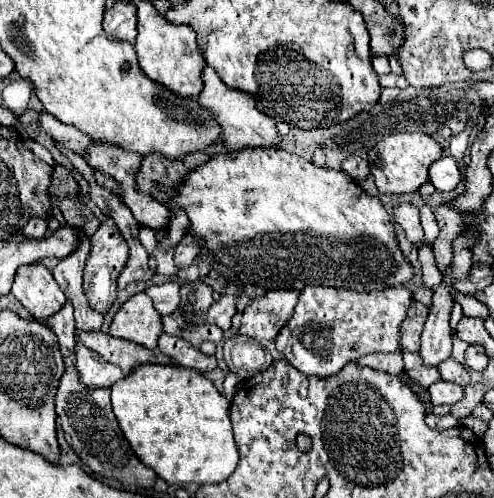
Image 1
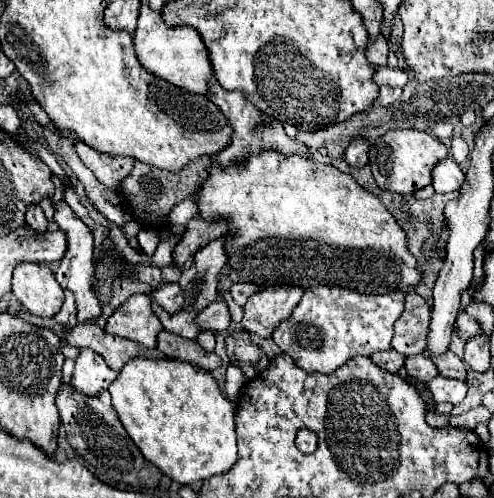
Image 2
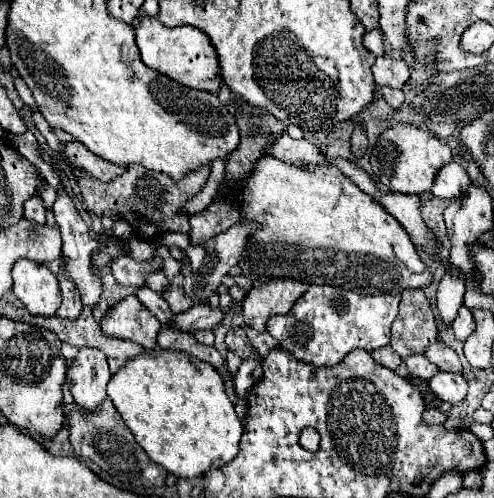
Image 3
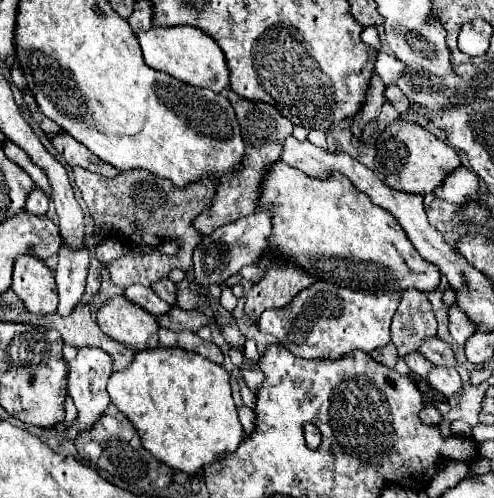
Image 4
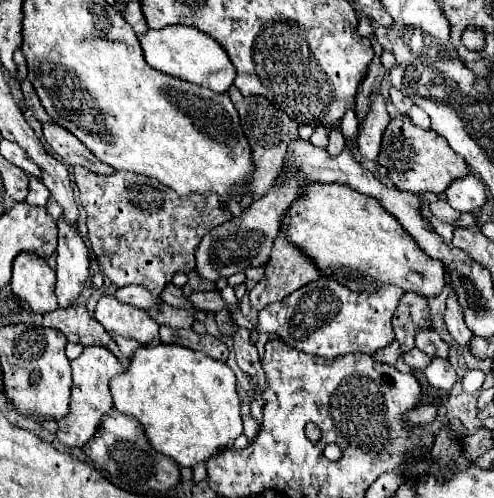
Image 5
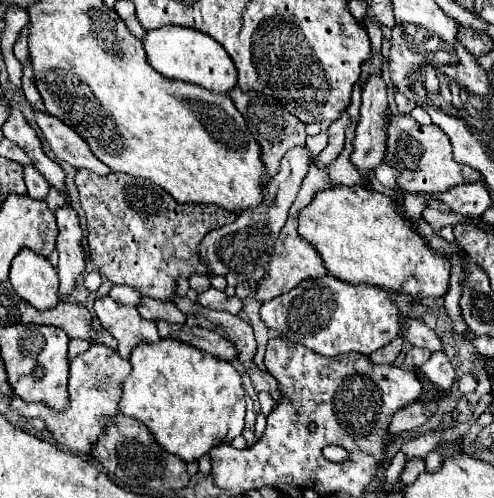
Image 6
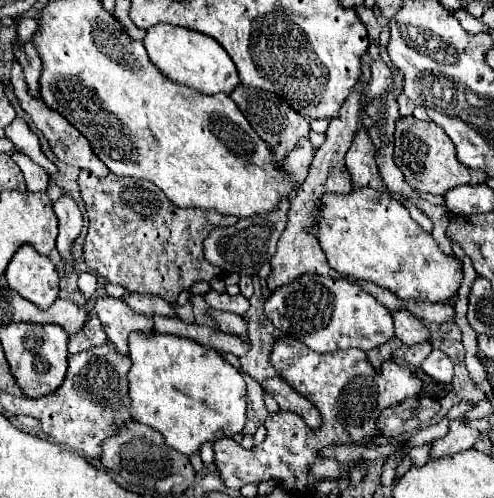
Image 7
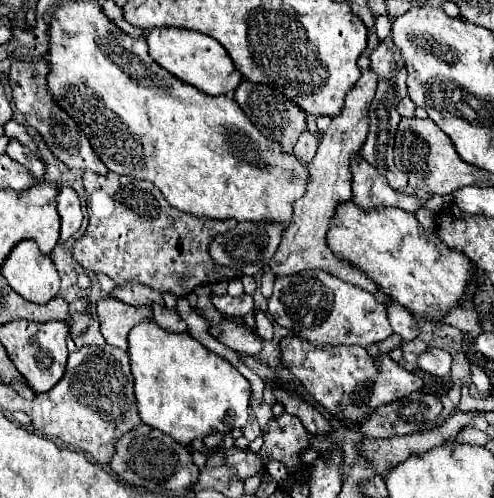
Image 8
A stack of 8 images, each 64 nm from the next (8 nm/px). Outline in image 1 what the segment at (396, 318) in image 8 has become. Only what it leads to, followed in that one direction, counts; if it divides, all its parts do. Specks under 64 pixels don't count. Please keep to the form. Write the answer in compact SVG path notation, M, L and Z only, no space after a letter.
M452 356L448 360L444 360L444 364L438 364L438 370L440 370L442 380L450 380L450 382L456 382L456 384L462 384L462 386L466 386L470 382L468 370Z

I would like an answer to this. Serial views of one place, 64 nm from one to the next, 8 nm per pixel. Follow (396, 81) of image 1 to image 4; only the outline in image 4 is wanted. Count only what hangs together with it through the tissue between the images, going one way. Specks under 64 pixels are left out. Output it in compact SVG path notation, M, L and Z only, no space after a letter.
M380 52L380 54L378 54L378 60L376 60L376 68L374 68L374 70L382 76L384 84L386 84L386 86L390 86L390 84L394 84L396 76L402 76L402 72L404 72L404 64L402 64L402 62L398 62L392 54Z

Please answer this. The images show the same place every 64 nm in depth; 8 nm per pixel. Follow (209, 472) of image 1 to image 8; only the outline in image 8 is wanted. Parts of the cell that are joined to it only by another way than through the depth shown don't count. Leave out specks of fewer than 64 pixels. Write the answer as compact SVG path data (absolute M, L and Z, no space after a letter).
M146 318L134 326L128 342L134 392L144 424L158 428L184 444L210 432L244 428L248 420L250 382L228 360L210 352L190 334L172 334L160 328L154 318Z

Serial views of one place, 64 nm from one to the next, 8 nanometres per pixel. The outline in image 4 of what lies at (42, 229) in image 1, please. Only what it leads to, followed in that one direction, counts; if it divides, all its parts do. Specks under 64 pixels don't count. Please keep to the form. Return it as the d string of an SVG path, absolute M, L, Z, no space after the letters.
M36 186L36 188L30 192L28 200L26 200L26 210L32 212L32 214L46 214L48 202L50 202L50 198L46 196L46 192Z

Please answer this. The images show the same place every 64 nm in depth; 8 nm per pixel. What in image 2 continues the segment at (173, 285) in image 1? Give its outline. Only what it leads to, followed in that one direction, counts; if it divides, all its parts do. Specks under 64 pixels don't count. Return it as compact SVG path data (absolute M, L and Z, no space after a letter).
M162 284L160 288L156 288L152 292L152 296L170 314L180 312L182 306L184 306L184 294L182 294L178 284Z

